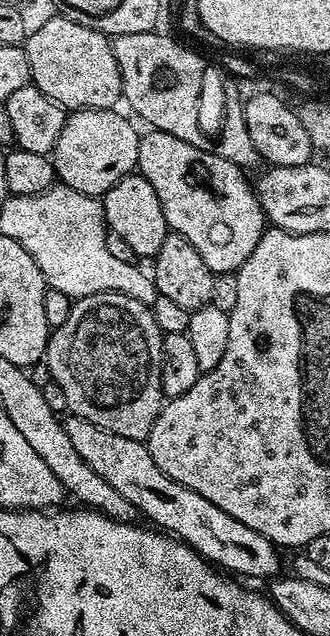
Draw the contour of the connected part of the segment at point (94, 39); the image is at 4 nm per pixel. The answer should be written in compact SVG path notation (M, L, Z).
M54 16L46 25L39 27L39 31L28 34L23 48L29 54L29 75L32 84L40 93L47 95L47 99L51 99L66 111L112 110L116 106L113 104L116 101L120 102L123 94L121 92L119 63L113 54L110 38L99 30L90 27L88 23L77 21L68 21L65 17Z

